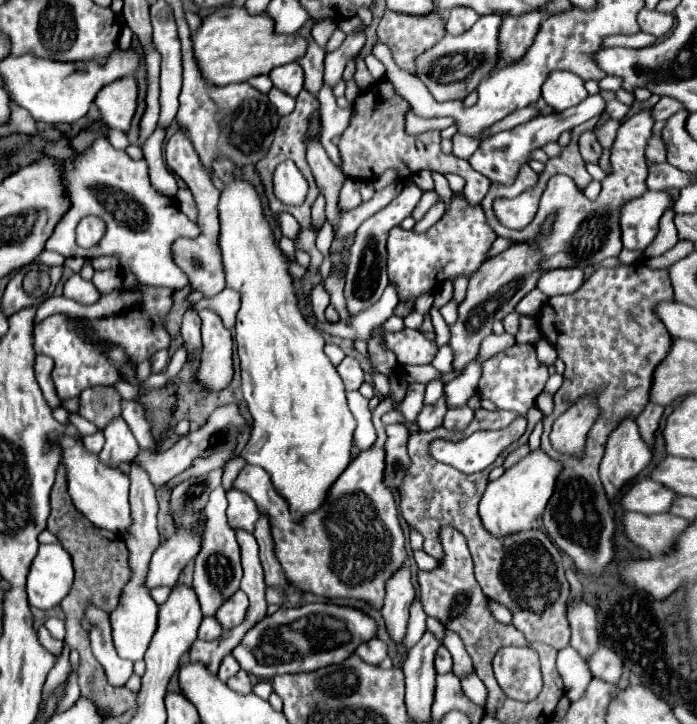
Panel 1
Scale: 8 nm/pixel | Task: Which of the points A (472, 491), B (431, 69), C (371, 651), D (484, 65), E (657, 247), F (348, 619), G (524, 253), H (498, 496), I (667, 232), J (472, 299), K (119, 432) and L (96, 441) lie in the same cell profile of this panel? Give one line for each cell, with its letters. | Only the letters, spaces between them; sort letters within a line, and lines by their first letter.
A
B D
C
E I
F
G J
H
K
L

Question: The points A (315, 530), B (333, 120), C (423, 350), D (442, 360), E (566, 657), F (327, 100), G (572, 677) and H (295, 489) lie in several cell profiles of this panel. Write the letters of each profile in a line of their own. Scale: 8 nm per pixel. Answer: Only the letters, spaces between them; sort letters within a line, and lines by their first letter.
A
B F
C
D
E G
H

